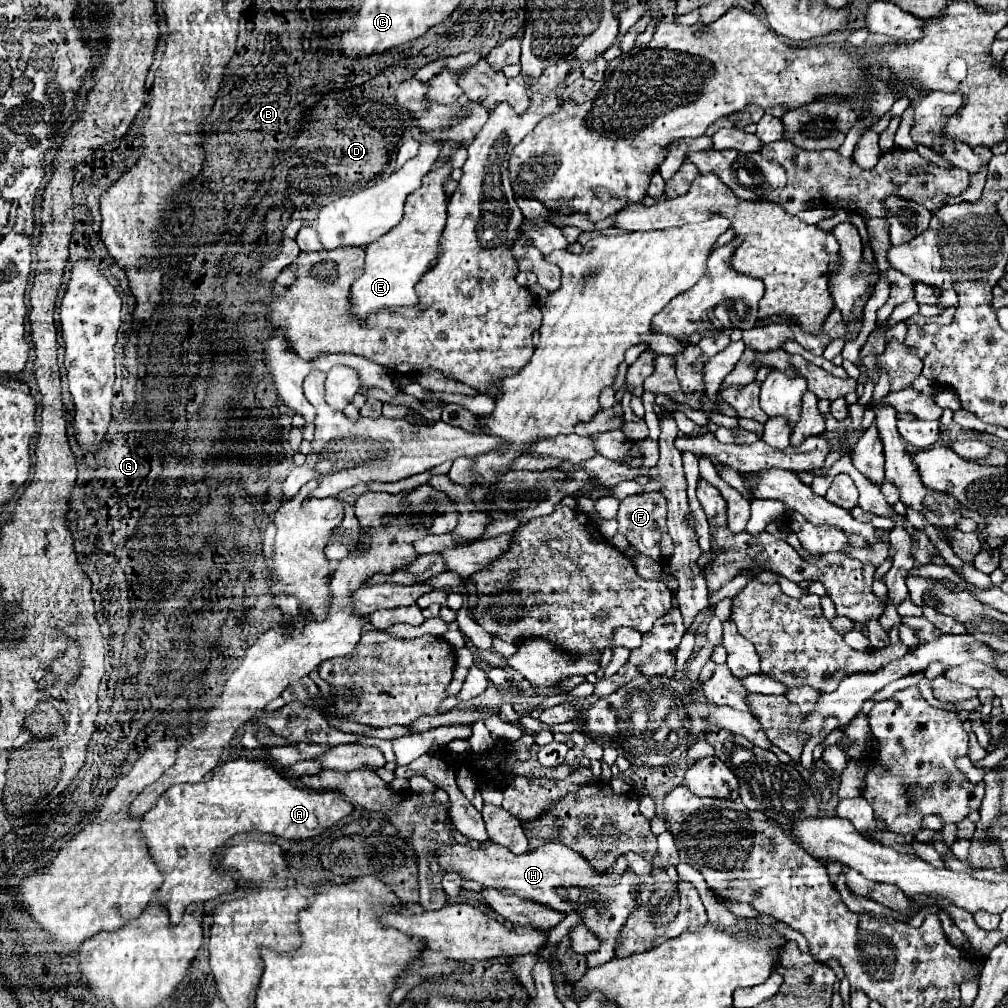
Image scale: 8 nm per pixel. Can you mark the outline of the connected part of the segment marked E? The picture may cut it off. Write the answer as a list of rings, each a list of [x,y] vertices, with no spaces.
[[[450,165],[432,169],[422,179],[422,187],[408,195],[404,207],[406,213],[400,225],[366,247],[364,273],[350,287],[350,313],[356,319],[368,319],[368,315],[378,309],[416,307],[420,303],[416,285],[438,257],[440,237],[446,223],[448,197],[444,195],[442,185],[450,175],[450,169]]]

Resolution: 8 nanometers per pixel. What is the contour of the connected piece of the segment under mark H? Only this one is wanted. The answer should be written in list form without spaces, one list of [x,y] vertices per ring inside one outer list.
[[[450,843],[442,845],[436,851],[436,857],[442,871],[458,873],[462,879],[472,879],[484,887],[494,887],[502,893],[548,905],[560,913],[580,911],[584,923],[600,937],[598,953],[602,953],[602,963],[604,953],[608,959],[612,957],[610,953],[614,949],[618,931],[636,905],[638,883],[630,871],[626,871],[620,881],[608,881],[606,875],[594,873],[590,863],[582,855],[560,843],[546,843],[544,847],[524,855],[514,855],[508,847],[502,847],[498,843],[492,843],[488,849],[472,849],[468,845]]]

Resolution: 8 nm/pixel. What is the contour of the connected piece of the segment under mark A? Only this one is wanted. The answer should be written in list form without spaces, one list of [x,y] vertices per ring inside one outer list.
[[[236,759],[228,763],[220,763],[208,781],[198,785],[176,785],[160,795],[156,805],[144,813],[140,821],[140,833],[142,841],[158,865],[160,873],[164,875],[164,883],[158,887],[156,897],[164,903],[170,923],[178,925],[186,907],[192,903],[204,903],[210,899],[216,899],[224,891],[236,889],[236,881],[230,875],[224,875],[218,871],[218,867],[212,863],[212,855],[228,837],[234,833],[246,833],[246,831],[262,831],[280,835],[286,839],[308,839],[324,829],[332,827],[336,821],[352,813],[352,805],[342,799],[336,791],[310,791],[310,789],[298,789],[290,785],[278,771],[272,769],[266,761],[250,761],[250,759]]]

